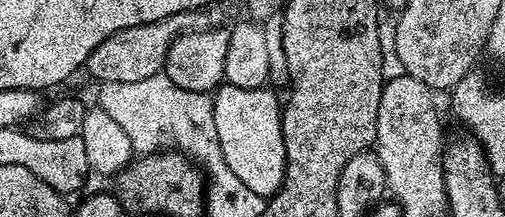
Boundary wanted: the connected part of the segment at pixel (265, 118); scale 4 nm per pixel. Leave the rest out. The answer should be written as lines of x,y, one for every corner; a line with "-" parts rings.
226,81
212,95
217,138
228,169
256,195
267,199
277,193
286,174
286,145
276,141
282,134
282,101
270,90
238,87

